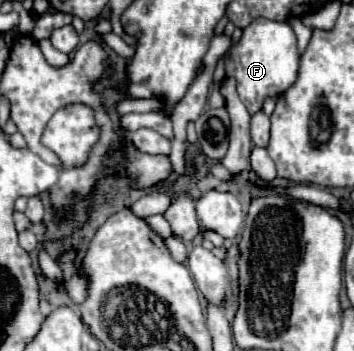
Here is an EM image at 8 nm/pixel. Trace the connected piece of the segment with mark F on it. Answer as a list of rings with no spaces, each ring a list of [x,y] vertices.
[[[254,18],[250,26],[242,30],[240,42],[230,48],[230,58],[226,62],[226,76],[234,76],[238,84],[238,96],[250,114],[262,110],[266,96],[278,96],[288,90],[298,76],[300,54],[296,48],[294,30],[286,22],[276,22],[268,18]]]

